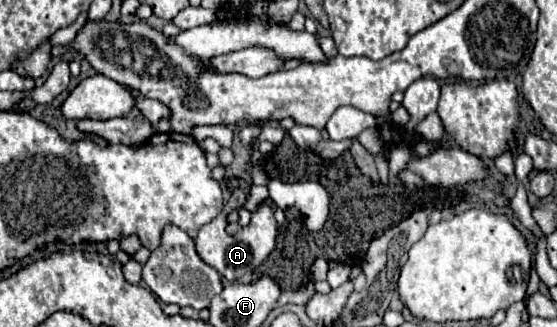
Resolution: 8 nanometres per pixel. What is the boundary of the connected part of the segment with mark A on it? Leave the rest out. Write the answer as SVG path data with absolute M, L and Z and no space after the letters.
M242 189L232 191L232 197L230 197L228 203L224 205L222 213L220 213L216 219L212 219L210 223L206 223L206 225L200 229L198 237L194 239L198 255L200 255L208 265L212 265L212 267L214 267L224 279L228 279L228 281L238 281L238 279L248 277L248 275L272 253L272 249L274 249L274 245L276 245L278 223L276 223L276 219L274 219L272 207L270 207L268 203L260 203L258 209L252 213L250 223L248 223L244 229L240 229L236 235L232 235L232 233L226 231L226 227L228 227L228 225L226 225L226 215L228 215L230 211L242 207L244 201L246 201L246 193L244 193Z

